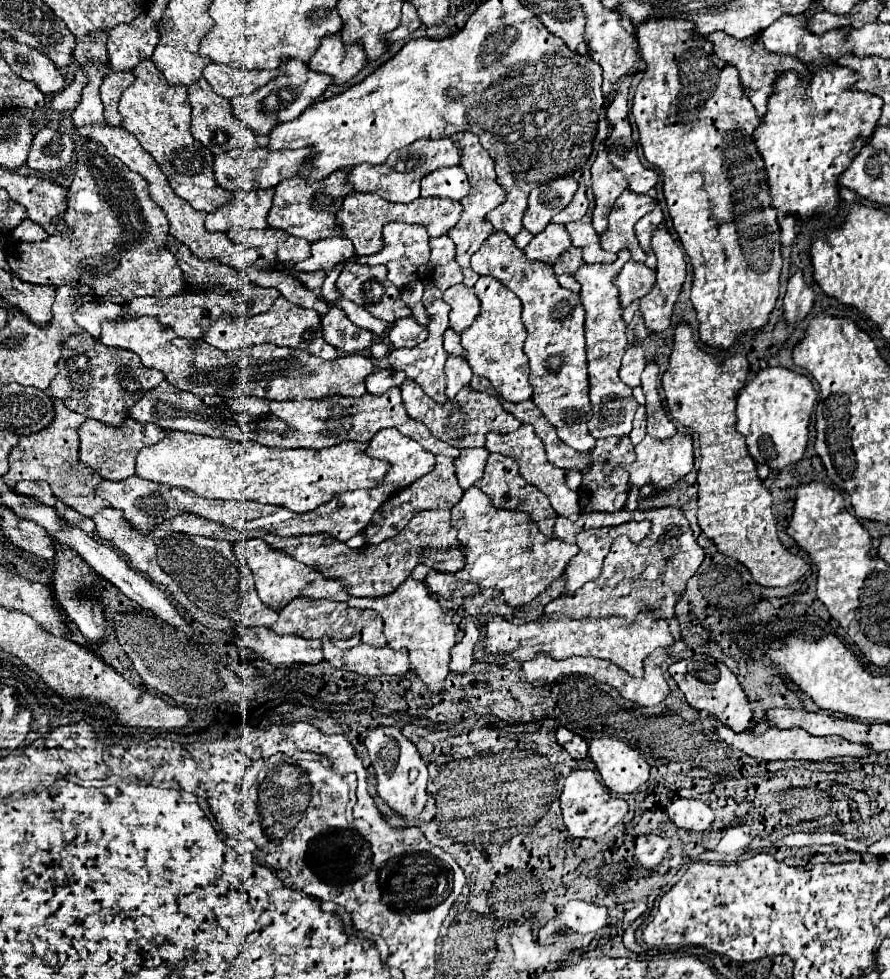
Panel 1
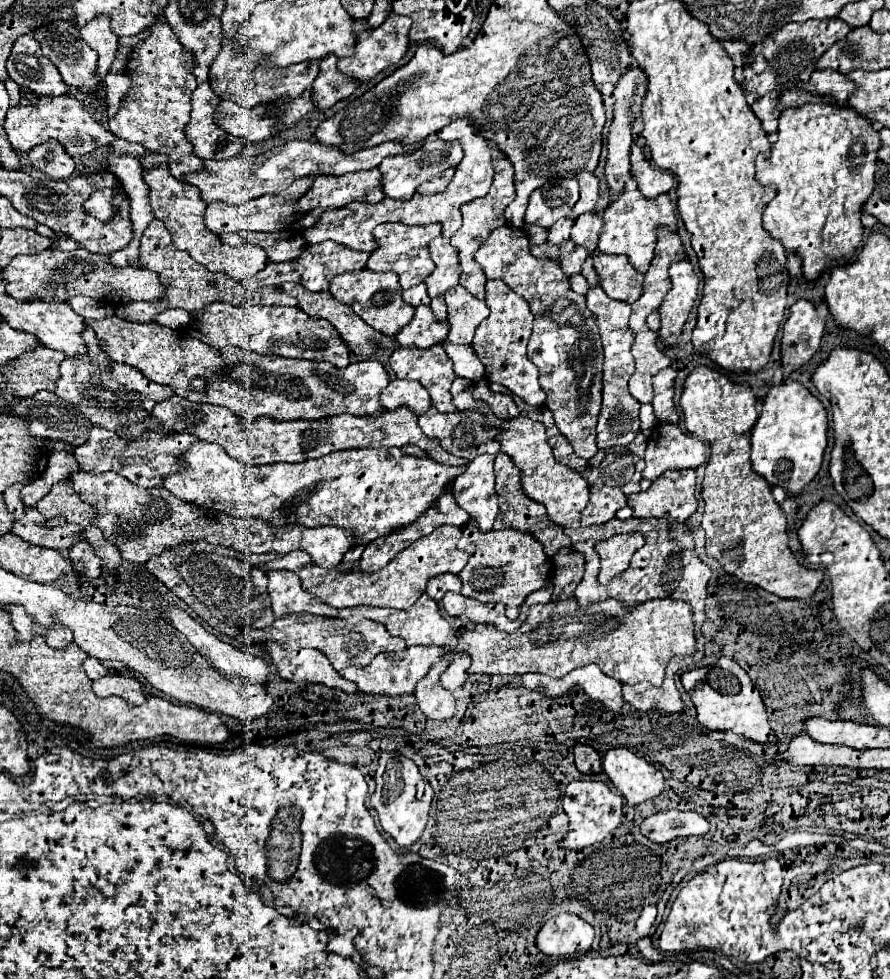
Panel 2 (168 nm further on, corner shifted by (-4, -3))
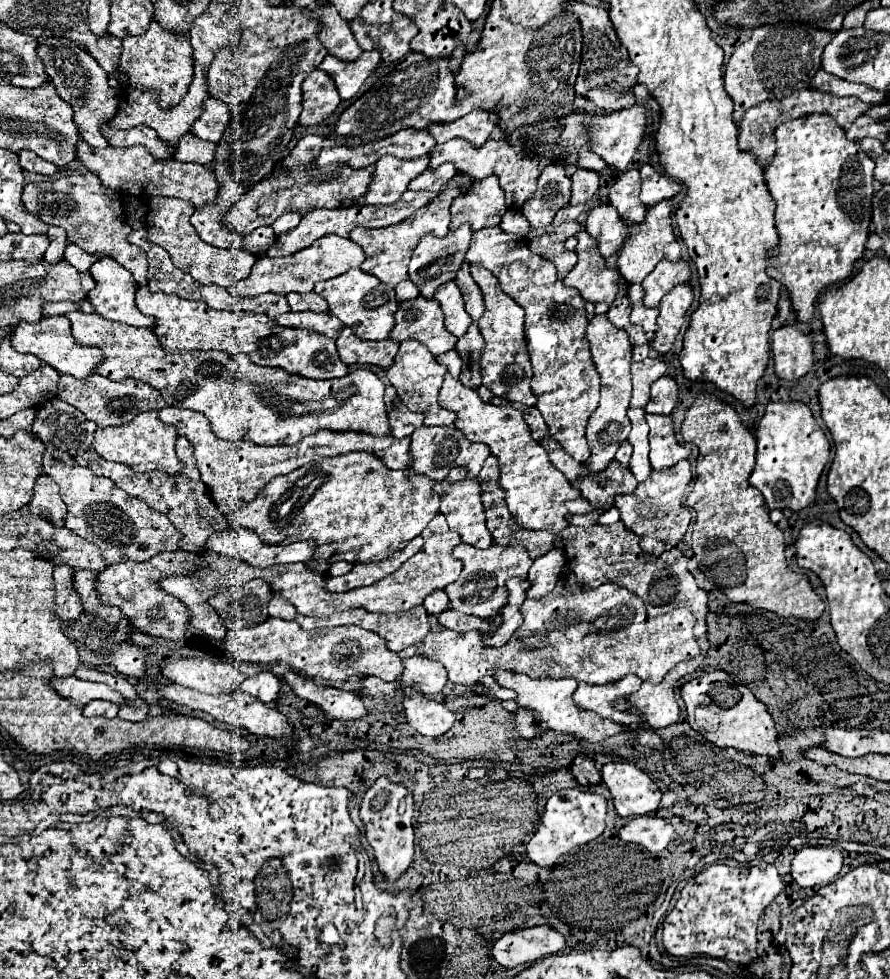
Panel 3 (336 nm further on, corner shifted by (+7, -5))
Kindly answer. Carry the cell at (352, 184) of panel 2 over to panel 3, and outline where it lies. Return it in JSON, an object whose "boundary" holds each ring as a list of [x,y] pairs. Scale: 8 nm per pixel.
{"boundary":[[[382,155],[374,163],[374,173],[368,191],[360,199],[352,199],[352,205],[380,205],[394,203],[408,189],[408,183],[426,169],[426,157],[398,159],[394,155]]]}

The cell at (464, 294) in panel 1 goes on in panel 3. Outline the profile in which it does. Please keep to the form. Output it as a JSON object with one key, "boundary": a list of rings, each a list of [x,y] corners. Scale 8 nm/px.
{"boundary":[[[454,281],[442,283],[442,285],[436,289],[434,299],[436,299],[436,301],[440,303],[440,307],[442,307],[446,329],[448,329],[454,337],[462,337],[462,333],[466,333],[466,329],[472,325],[472,317],[466,313],[464,301],[462,301],[462,293],[456,289]]]}

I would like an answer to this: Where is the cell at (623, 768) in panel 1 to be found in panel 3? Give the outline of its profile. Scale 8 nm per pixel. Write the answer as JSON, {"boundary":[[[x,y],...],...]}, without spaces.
{"boundary":[[[626,761],[606,763],[600,769],[600,775],[620,817],[638,817],[658,809],[662,793],[656,783],[636,765]]]}

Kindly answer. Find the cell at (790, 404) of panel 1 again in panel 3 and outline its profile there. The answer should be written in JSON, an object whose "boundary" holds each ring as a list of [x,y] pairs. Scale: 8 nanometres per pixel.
{"boundary":[[[770,401],[766,405],[766,413],[760,419],[760,425],[756,429],[756,465],[750,473],[750,485],[756,487],[770,509],[792,509],[800,511],[814,503],[816,485],[820,479],[820,473],[830,457],[830,443],[824,435],[824,431],[818,427],[812,411],[802,401]]]}

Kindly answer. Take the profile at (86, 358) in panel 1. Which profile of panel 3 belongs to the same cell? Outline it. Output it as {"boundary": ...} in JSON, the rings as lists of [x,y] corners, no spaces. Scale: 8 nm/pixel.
{"boundary":[[[96,371],[90,373],[84,379],[72,377],[72,375],[60,375],[58,381],[58,391],[56,397],[74,405],[80,409],[90,421],[94,421],[98,427],[108,427],[108,425],[124,425],[130,423],[138,413],[152,411],[152,409],[162,409],[166,407],[164,397],[150,385],[136,381],[136,379],[124,379],[124,381],[110,381]]]}

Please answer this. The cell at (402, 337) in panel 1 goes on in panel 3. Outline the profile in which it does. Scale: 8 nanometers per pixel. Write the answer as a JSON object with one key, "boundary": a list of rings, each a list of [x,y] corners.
{"boundary":[[[416,297],[398,305],[394,315],[396,325],[390,331],[390,339],[402,343],[406,339],[420,341],[430,349],[434,357],[456,347],[456,337],[446,331],[444,317],[436,299]]]}

